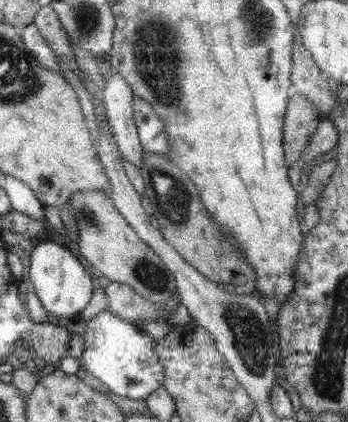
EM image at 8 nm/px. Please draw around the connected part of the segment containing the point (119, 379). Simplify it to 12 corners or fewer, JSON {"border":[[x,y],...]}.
{"border":[[111,311],[87,324],[81,368],[115,395],[163,386],[157,341]]}

